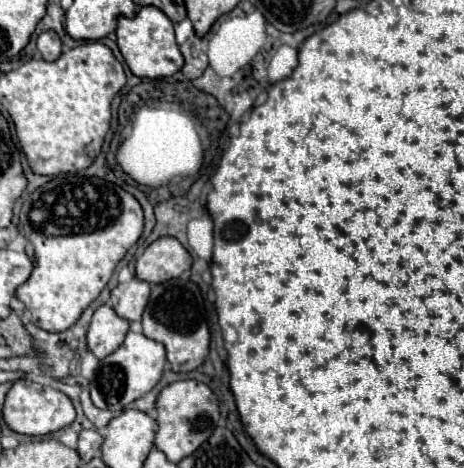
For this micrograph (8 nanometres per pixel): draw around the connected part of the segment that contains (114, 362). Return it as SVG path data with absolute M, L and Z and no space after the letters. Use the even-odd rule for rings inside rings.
M128 331L124 343L108 357L100 361L100 367L96 375L90 379L90 397L92 403L98 409L108 409L108 411L122 411L126 405L132 401L140 399L146 395L162 377L166 365L166 351L164 345L158 341L152 341L144 337L142 333Z

